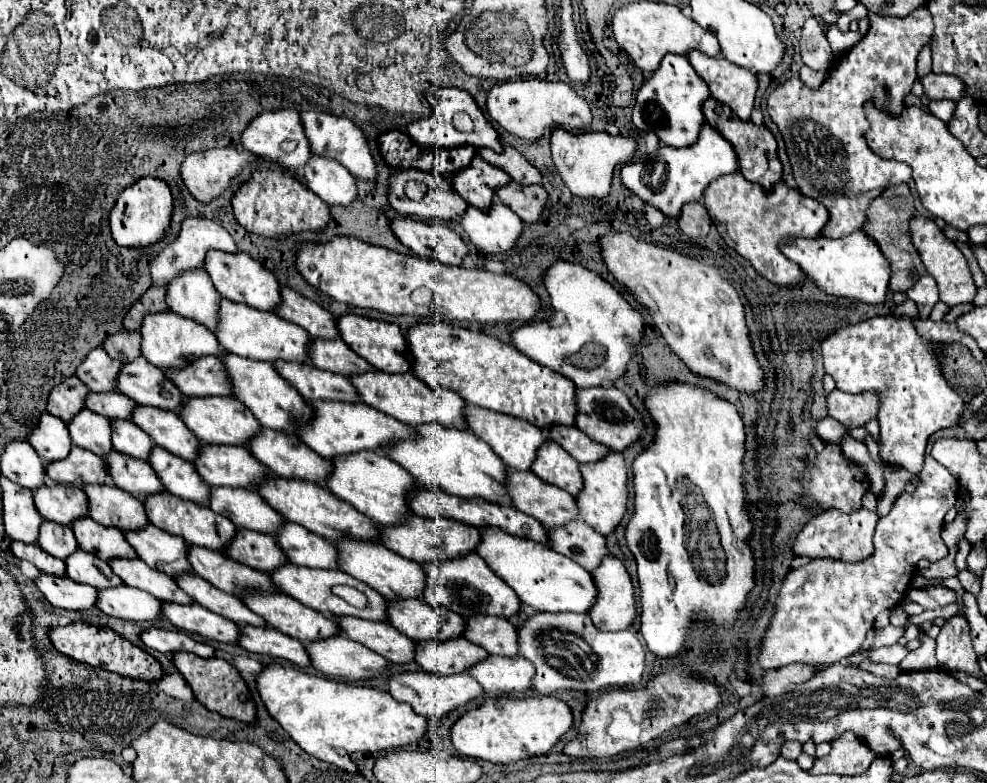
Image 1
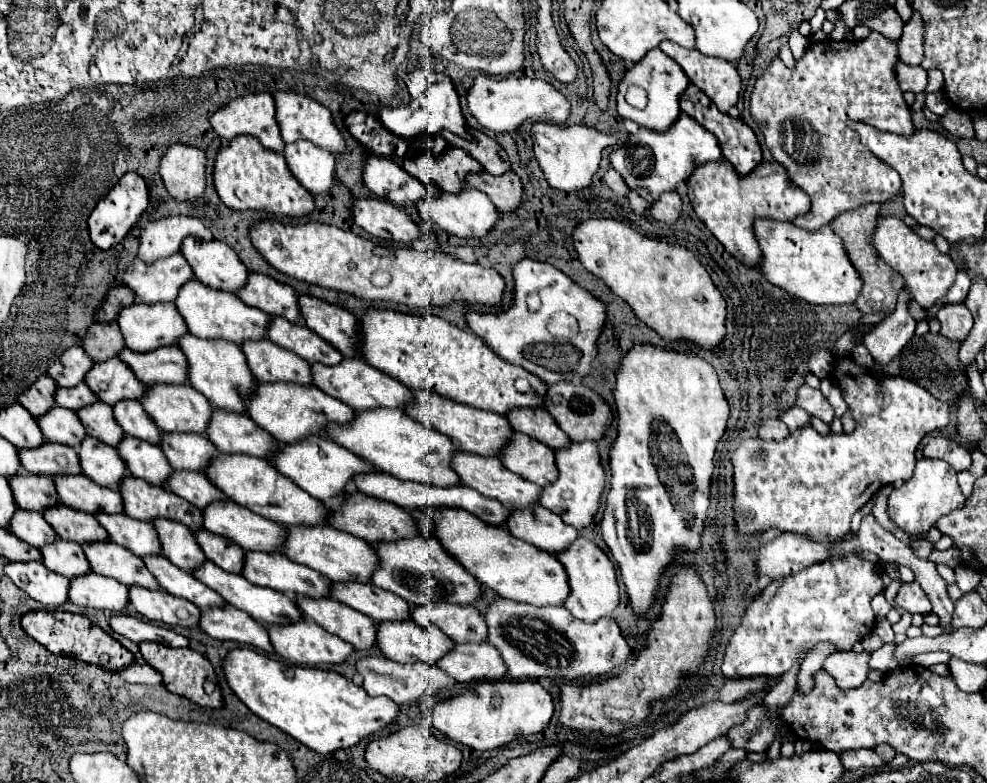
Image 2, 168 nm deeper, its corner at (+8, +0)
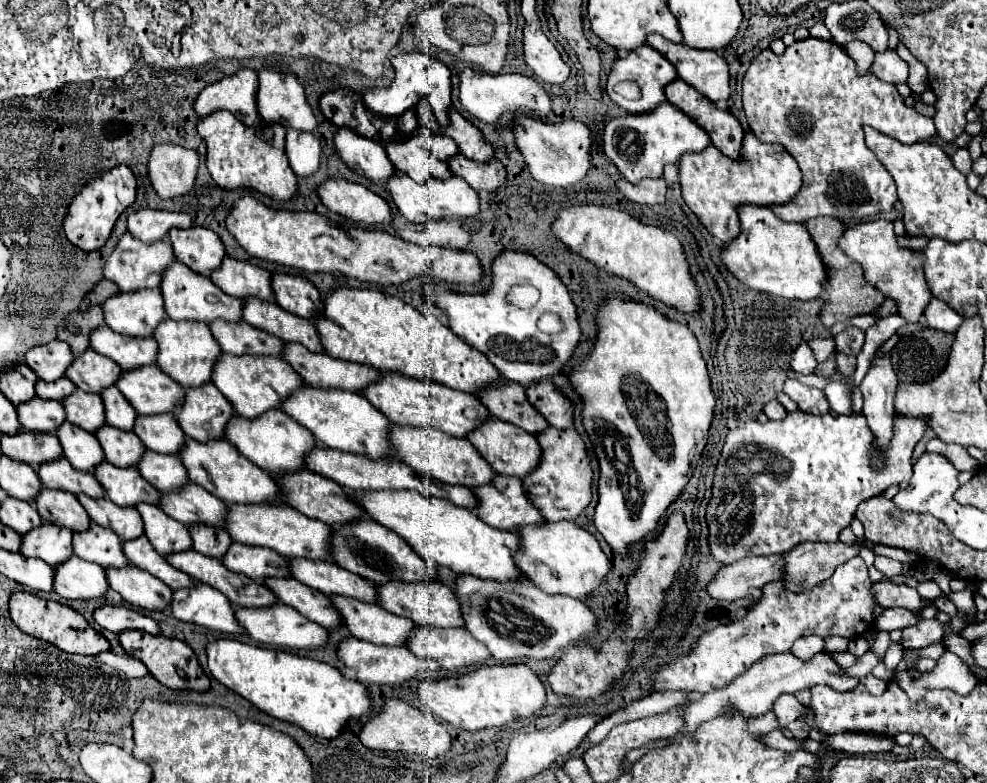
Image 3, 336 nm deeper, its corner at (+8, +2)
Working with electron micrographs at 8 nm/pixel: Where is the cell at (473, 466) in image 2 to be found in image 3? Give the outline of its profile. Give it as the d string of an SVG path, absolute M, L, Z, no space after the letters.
M395 426L389 432L393 454L423 476L433 476L439 482L459 484L467 488L487 484L491 476L495 476L493 468L481 460L479 452L475 452L473 444L465 438L447 436L445 432L437 432L435 428L413 428L413 426Z

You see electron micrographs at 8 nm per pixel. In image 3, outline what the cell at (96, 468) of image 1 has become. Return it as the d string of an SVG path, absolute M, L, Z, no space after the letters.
M21 430L13 436L1 434L1 452L13 460L27 462L31 466L39 466L43 462L61 458L59 440L55 440L55 434L47 432Z

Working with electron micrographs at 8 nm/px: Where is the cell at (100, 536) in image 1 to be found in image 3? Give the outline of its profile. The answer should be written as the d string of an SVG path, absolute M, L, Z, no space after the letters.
M41 488L39 496L35 498L35 508L41 514L43 520L65 526L73 532L85 530L91 520L85 512L85 508L79 504L77 496L65 490L47 490Z

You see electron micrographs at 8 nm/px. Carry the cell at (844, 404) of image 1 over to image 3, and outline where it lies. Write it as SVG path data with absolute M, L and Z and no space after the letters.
M785 380L785 386L783 386L783 392L797 404L799 410L807 412L807 414L815 414L815 416L823 416L823 414L829 414L831 408L829 408L829 402L823 394L823 390L819 388L811 388L811 386L805 386L801 384L799 380Z

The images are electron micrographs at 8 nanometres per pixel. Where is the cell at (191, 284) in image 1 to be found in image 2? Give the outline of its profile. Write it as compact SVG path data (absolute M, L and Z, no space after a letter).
M173 254L171 258L153 262L151 266L145 266L135 258L127 274L123 274L123 280L143 304L175 302L179 290L193 280L193 270L183 254Z

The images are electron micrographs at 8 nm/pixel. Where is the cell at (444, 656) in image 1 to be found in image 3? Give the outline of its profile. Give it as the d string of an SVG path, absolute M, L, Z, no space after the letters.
M329 596L331 606L339 612L347 630L367 642L387 644L387 646L405 646L405 638L413 632L413 622L401 616L395 616L377 604L367 604L347 596Z

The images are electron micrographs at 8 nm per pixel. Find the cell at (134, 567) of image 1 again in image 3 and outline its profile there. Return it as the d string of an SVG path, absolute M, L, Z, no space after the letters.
M91 522L87 530L73 534L73 552L79 558L95 562L103 568L107 566L121 568L129 564L129 560L121 552L119 536L107 528L101 528L95 522Z

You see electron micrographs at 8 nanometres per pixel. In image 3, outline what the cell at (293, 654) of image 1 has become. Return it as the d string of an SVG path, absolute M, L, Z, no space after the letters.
M197 582L193 588L173 590L169 610L177 620L195 622L225 634L243 634L227 596L205 582Z

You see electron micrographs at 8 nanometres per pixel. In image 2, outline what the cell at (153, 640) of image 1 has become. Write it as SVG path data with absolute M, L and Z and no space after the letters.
M113 616L111 618L111 628L119 632L121 636L141 644L141 642L159 642L171 648L189 648L189 640L171 628L165 626L153 626L149 622L143 622L133 616Z

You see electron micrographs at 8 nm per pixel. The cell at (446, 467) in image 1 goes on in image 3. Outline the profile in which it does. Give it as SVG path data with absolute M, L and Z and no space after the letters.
M305 384L305 388L295 390L291 396L287 396L287 400L283 400L281 410L287 412L303 428L307 428L315 436L315 440L327 448L357 452L371 458L393 458L389 442L391 422L361 394L343 392L339 388L315 388L311 384Z

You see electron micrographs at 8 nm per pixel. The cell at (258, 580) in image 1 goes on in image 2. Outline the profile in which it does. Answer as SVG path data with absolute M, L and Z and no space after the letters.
M159 518L155 528L161 538L163 556L169 558L177 568L193 574L199 566L203 566L203 562L207 562L197 540L191 538L187 528L179 526L179 522L167 522L165 518Z

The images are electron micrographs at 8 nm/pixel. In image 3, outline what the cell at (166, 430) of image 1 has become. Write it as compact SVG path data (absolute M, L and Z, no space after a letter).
M115 386L101 390L99 396L101 396L103 408L105 408L105 422L109 426L115 426L121 430L131 430L131 424L133 424L137 412L131 408L127 398Z

